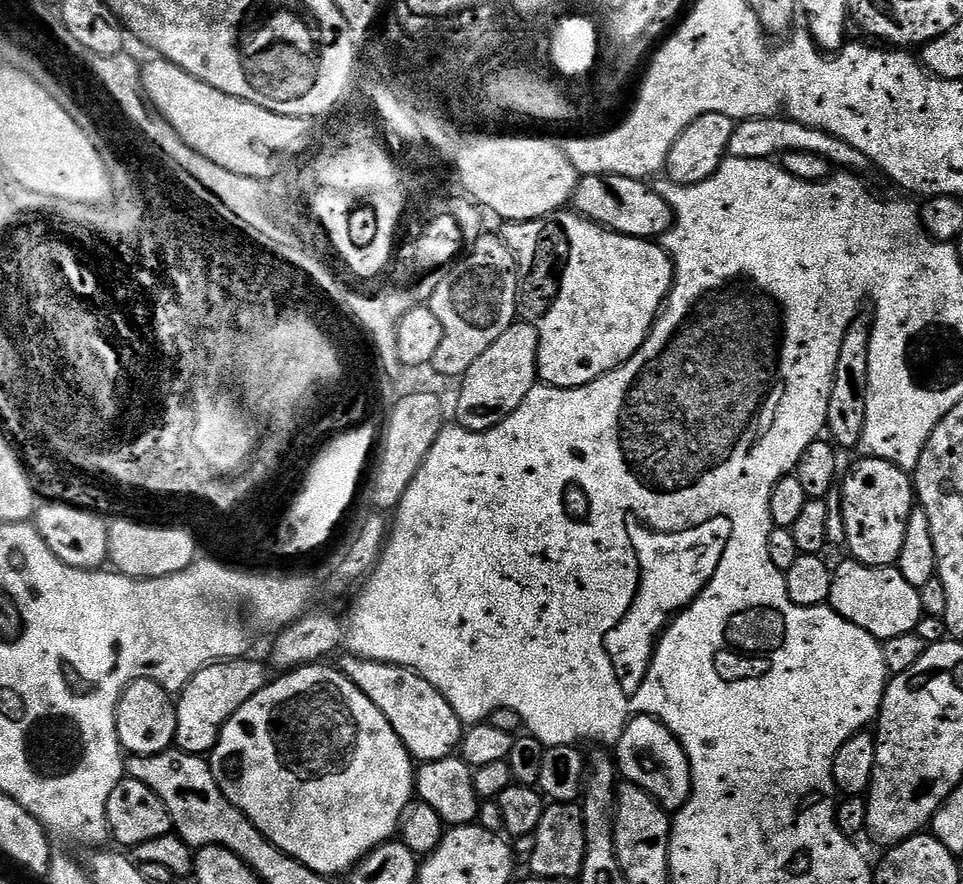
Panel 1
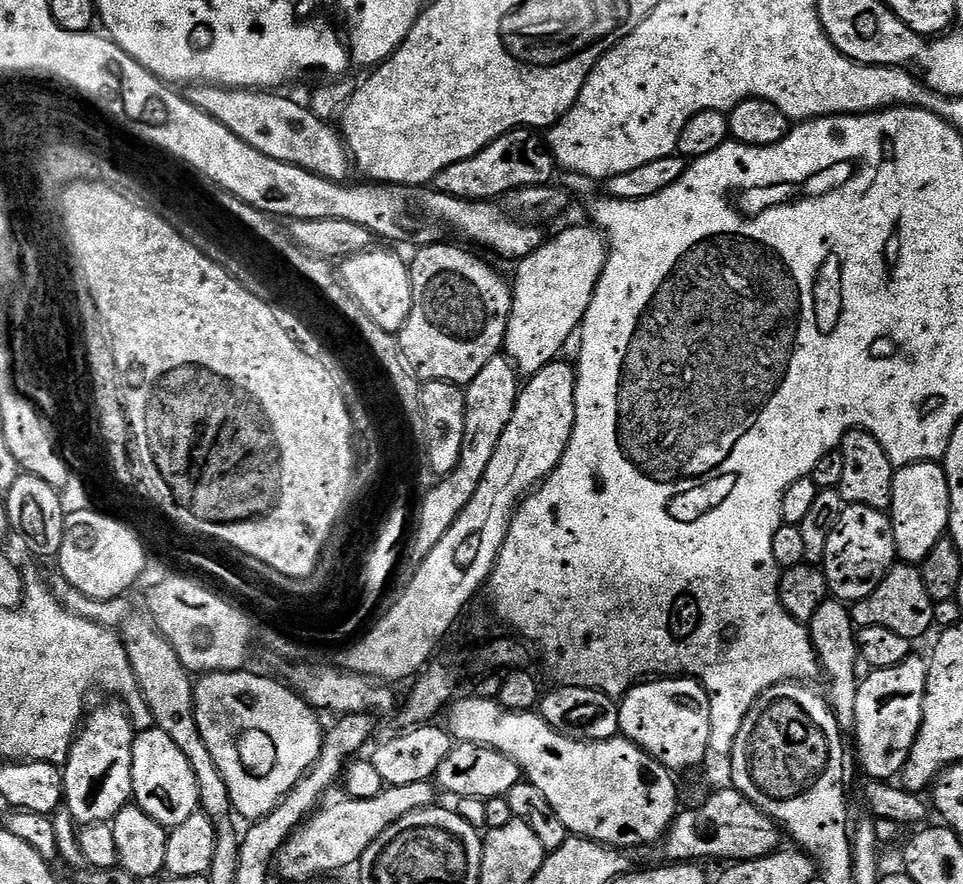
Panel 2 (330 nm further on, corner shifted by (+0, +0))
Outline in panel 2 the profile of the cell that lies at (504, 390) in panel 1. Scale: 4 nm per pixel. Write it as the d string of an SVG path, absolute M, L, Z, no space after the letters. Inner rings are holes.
M595 226L588 228L568 228L556 237L545 239L538 250L534 250L515 265L516 281L511 281L512 309L504 335L503 351L512 361L517 373L527 378L534 375L542 366L552 363L561 355L568 339L577 335L586 310L594 298L598 278L608 261L608 241L605 233Z

